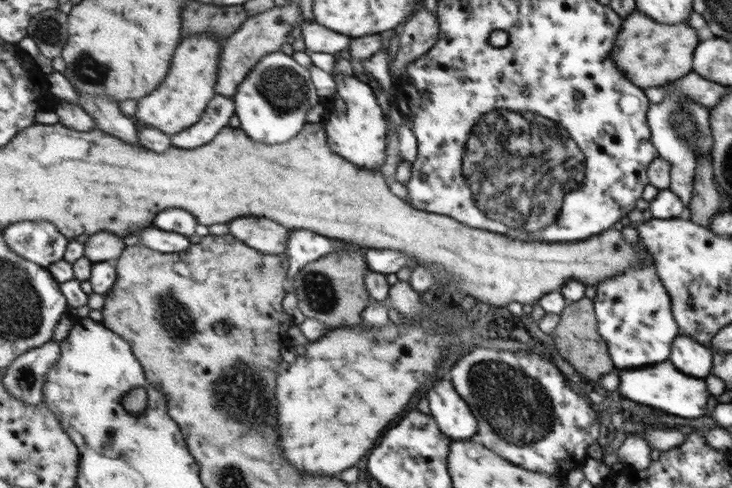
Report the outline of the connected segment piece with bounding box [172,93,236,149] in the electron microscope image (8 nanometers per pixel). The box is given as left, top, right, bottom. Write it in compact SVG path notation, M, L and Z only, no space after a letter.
M217 93L201 120L196 125L172 136L172 144L192 149L212 141L236 114L234 98Z

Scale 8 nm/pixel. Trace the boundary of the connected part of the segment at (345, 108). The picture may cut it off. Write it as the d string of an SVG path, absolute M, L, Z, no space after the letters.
M335 75L335 92L330 100L330 110L333 112L322 124L326 133L327 145L341 158L347 159L355 167L373 171L379 169L385 160L385 121L383 112L375 102L371 88L363 81L355 80L351 76Z

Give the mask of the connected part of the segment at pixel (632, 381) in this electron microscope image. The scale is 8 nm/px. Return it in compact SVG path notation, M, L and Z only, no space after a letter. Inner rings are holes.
M668 360L657 363L657 366L643 368L643 370L619 372L619 394L625 398L631 398L637 404L653 406L653 408L659 408L667 414L689 419L704 416L705 404L710 396L704 379L693 378L678 371Z

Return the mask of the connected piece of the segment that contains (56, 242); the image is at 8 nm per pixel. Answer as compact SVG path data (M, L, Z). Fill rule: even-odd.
M17 222L1 232L9 248L23 258L48 267L66 255L70 240L51 222Z

